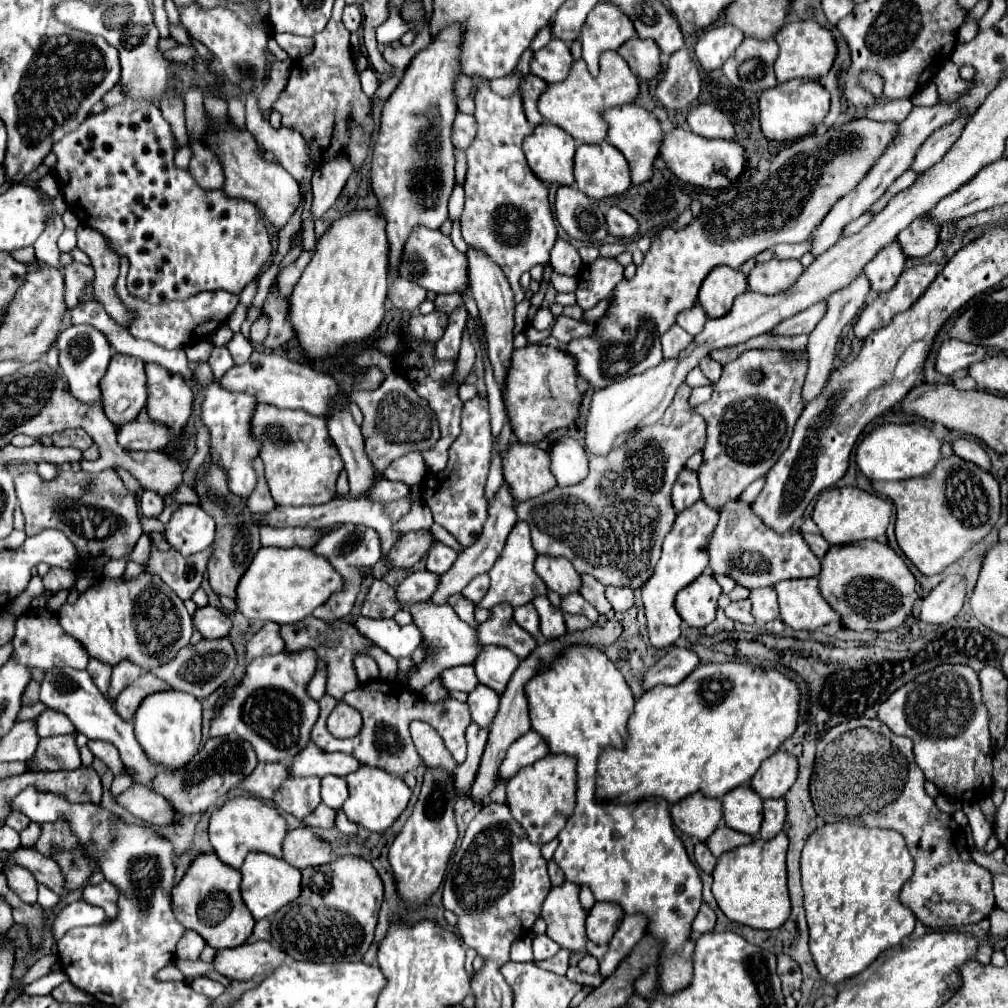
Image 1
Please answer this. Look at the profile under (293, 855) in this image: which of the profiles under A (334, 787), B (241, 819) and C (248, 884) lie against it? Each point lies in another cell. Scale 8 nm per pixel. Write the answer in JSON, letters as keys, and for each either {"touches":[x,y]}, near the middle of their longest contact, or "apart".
{"A":"apart","B":{"touches":[282,843]},"C":{"touches":[290,864]}}

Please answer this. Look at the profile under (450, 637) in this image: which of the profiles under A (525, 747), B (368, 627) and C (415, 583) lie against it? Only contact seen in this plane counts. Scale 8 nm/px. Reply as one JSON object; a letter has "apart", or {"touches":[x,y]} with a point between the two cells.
{"A":"apart","B":{"touches":[419,632]},"C":{"touches":[418,601]}}

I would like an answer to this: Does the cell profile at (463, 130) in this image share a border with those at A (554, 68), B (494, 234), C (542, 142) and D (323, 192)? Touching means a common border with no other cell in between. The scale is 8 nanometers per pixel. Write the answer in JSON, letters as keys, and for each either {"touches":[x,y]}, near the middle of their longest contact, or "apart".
{"A":"apart","B":{"touches":[475,131]},"C":"apart","D":"apart"}

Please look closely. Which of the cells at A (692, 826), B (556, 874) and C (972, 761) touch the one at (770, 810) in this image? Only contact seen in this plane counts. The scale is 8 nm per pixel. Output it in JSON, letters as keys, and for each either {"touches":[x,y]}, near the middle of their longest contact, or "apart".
{"A":"apart","B":"apart","C":"apart"}

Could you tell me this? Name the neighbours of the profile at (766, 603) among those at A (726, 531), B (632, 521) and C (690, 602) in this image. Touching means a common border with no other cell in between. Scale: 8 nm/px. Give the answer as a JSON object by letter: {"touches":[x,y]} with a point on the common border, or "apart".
{"A":{"touches":[762,587]},"B":"apart","C":"apart"}

